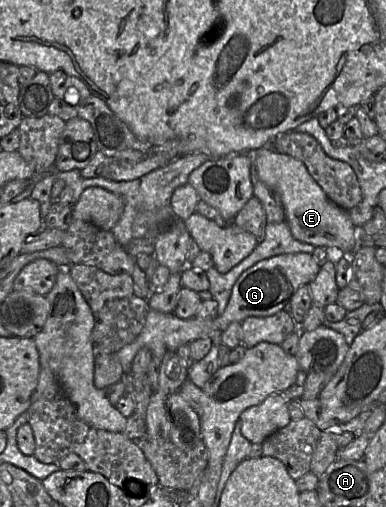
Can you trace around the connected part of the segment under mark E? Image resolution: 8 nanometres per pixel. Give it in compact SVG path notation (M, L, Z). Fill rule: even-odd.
M267 145L246 153L250 155L259 180L279 195L285 209L286 221L295 239L315 247L338 248L346 256L357 252L355 226L349 212L328 199L302 161L278 153Z

